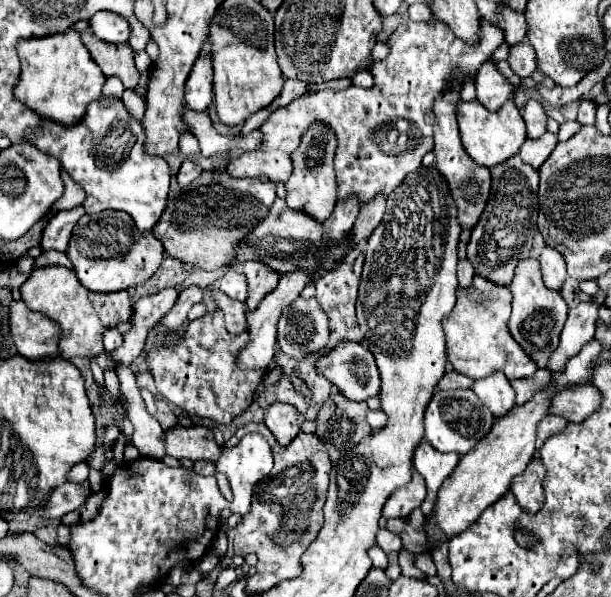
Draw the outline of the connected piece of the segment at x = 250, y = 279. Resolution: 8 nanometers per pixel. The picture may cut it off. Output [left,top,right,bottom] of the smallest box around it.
[243,261,279,311]

